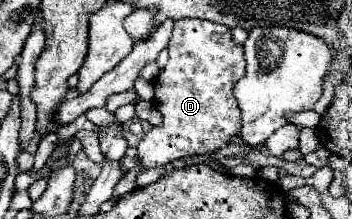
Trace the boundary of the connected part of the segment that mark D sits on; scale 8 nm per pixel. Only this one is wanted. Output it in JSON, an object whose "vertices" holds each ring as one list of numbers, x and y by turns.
{"vertices":[[179,19,175,21,171,41,169,41,169,61,153,81,155,85,155,107,163,117,163,123,159,127,151,127,145,135,145,139,137,145,137,157,139,165,129,170,127,175,121,177,121,181,115,187,115,195,127,195,136,189,136,179,139,173,165,167,167,163,173,163,175,159,195,157,195,155,211,155,217,149,231,143,233,137,239,137,239,125,241,125,241,111,237,105,237,99,233,95,235,83,245,75,245,57,243,57,243,45,237,45,231,39,231,31,225,25,205,21,205,19]]}

